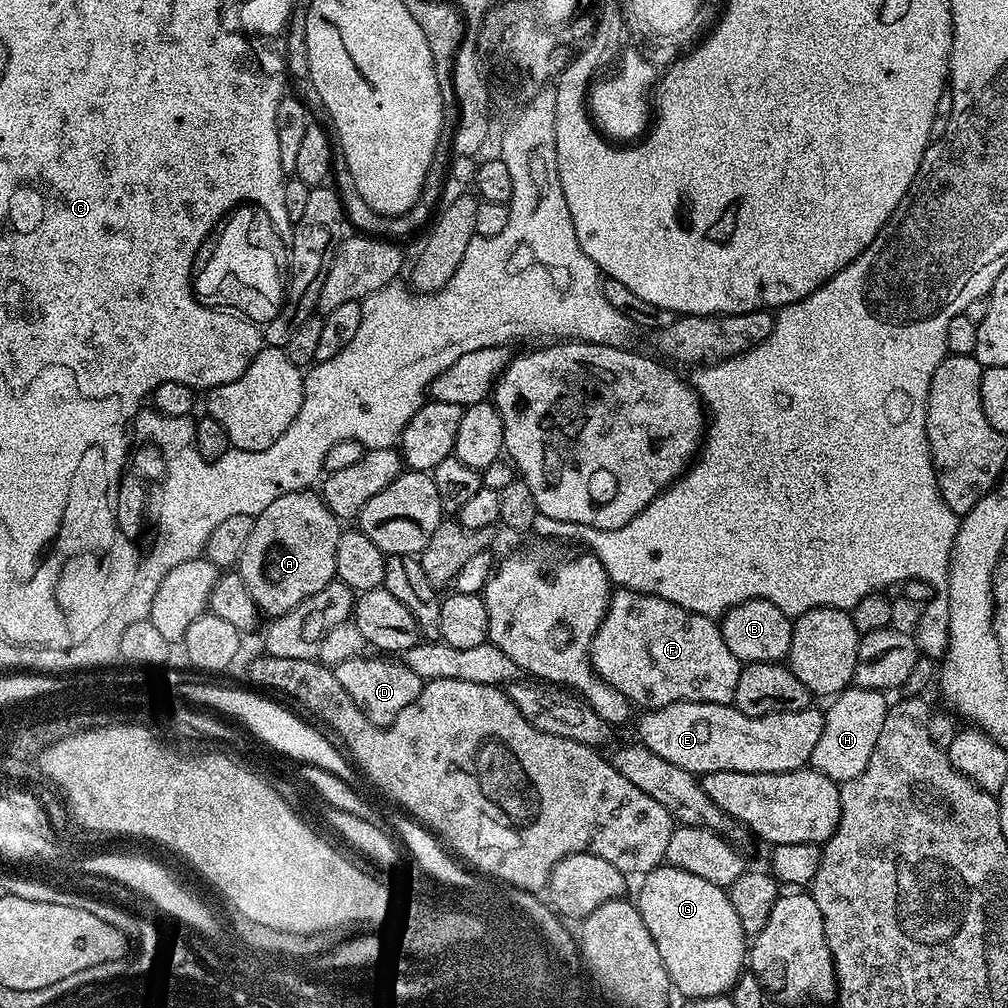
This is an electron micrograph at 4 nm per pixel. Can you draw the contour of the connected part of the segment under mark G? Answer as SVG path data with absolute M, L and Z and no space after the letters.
M667 866L647 873L639 884L640 893L634 896L634 903L642 914L642 922L646 922L646 930L650 930L650 938L654 938L654 946L658 946L658 954L662 954L673 989L679 995L681 992L681 997L693 1000L731 993L746 968L746 933L727 891L714 886L714 882L706 882L706 878L698 878L698 874L686 874L686 870Z

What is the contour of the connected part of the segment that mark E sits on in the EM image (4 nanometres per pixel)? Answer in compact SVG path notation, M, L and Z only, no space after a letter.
M674 702L670 706L653 708L645 711L640 721L637 719L636 732L639 743L645 744L658 758L666 762L674 762L674 766L682 766L682 770L703 774L718 770L734 770L750 774L774 774L789 772L805 767L814 754L814 746L818 746L818 738L822 738L824 712L809 706L802 710L783 712L782 714L766 714L765 716L747 716L732 704L707 704L706 702Z

